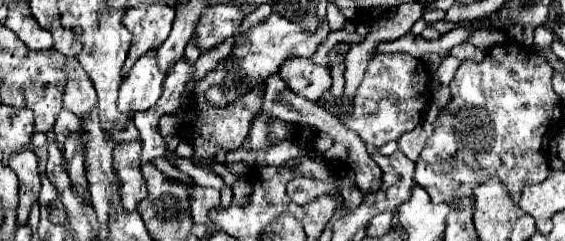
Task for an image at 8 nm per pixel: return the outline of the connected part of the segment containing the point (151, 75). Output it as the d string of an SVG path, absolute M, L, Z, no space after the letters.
M151 51L151 55L143 55L119 89L119 111L129 117L133 117L133 113L145 113L161 97L163 81L165 75L155 63L155 51Z

